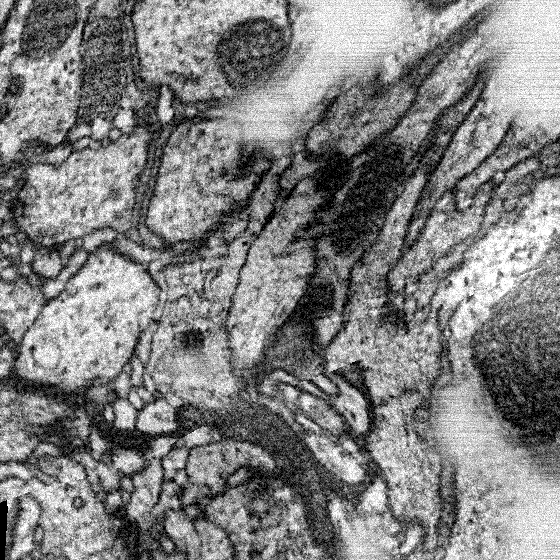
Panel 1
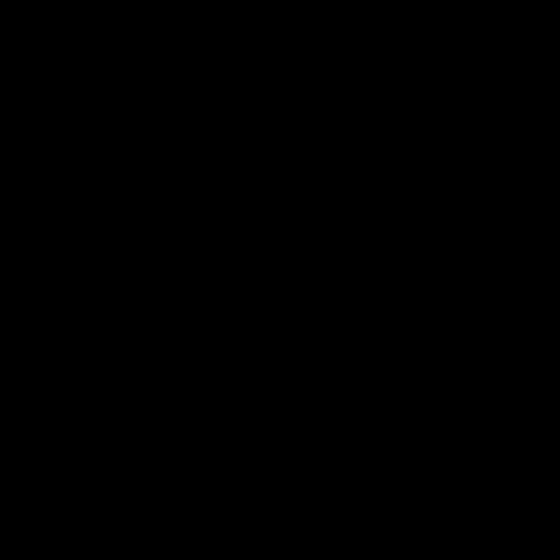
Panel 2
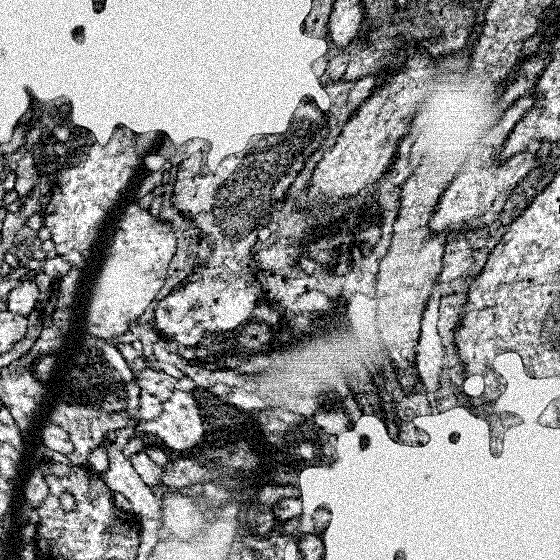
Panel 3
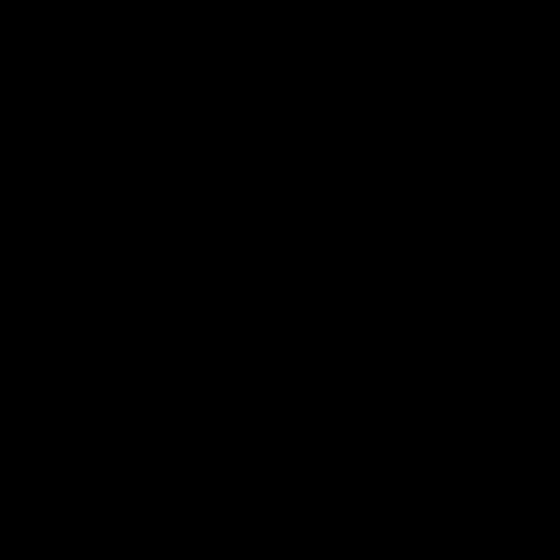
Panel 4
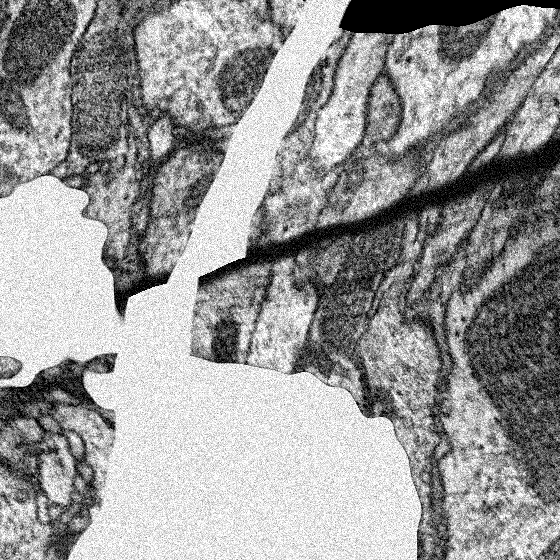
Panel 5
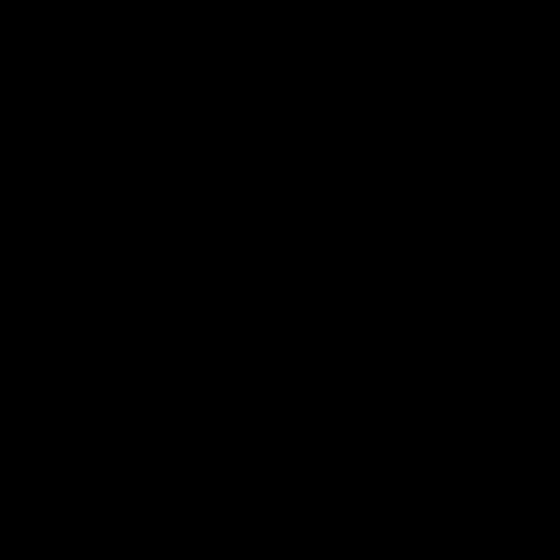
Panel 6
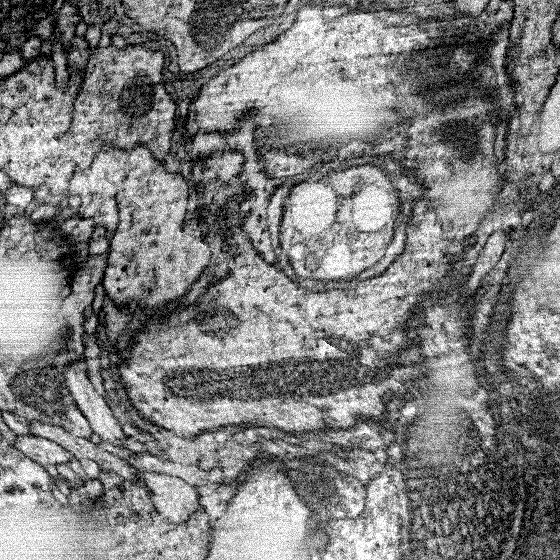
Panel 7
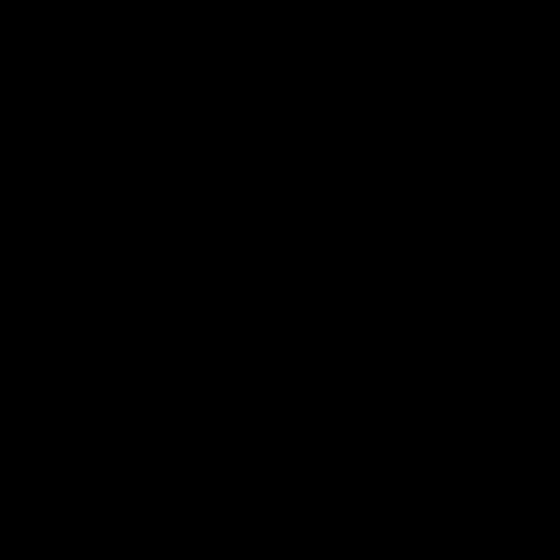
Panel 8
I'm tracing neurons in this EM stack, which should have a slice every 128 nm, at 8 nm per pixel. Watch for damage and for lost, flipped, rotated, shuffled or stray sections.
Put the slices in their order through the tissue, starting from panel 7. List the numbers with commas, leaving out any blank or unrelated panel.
7, 3, 1, 5

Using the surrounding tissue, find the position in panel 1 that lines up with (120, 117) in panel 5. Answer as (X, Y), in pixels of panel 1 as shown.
(119, 98)

